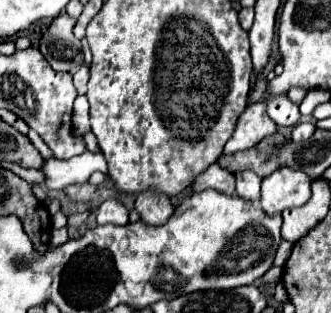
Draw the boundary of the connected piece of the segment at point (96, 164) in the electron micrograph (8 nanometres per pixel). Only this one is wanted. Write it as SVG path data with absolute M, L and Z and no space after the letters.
M85 150L81 156L75 156L71 160L47 158L41 170L45 174L45 186L49 190L63 190L63 186L69 184L67 180L77 180L77 184L83 184L97 170L107 174L107 162L101 152L91 154Z

